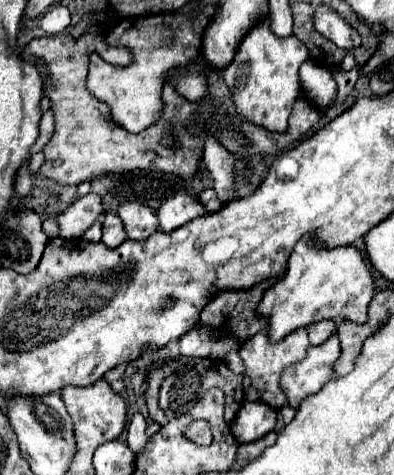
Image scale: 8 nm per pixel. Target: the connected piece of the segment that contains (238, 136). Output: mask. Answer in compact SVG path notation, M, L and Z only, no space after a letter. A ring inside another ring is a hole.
M84 32L78 40L74 40L68 34L58 34L58 36L34 38L30 46L26 46L26 50L32 52L34 58L44 62L50 72L52 86L46 88L44 94L52 102L50 108L56 118L56 132L50 138L50 142L44 146L46 162L40 168L40 174L60 184L82 184L82 182L98 180L104 174L120 174L130 170L162 170L165 173L178 174L182 178L194 178L200 170L204 156L204 140L208 136L214 136L236 158L252 160L256 156L276 156L284 148L294 148L312 134L314 126L318 126L322 118L320 110L312 102L308 102L306 96L298 96L294 110L290 114L288 130L282 134L268 132L264 126L252 124L236 112L236 104L232 100L230 88L224 84L222 70L208 68L206 72L208 92L200 100L190 102L184 96L178 96L172 82L166 82L168 122L162 118L152 128L146 128L140 134L132 134L120 124L116 124L112 120L112 112L108 104L96 100L86 88L88 58L98 46L104 44L108 46L106 32L94 32L94 34ZM170 132L174 146L166 148L160 144L160 140L164 134Z

